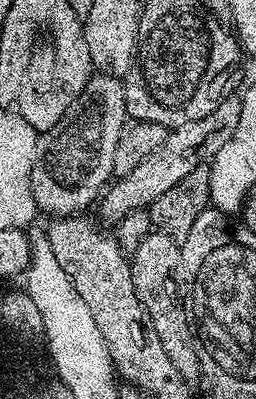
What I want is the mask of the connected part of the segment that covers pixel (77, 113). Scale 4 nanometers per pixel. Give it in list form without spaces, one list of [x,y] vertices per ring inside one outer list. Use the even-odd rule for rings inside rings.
[[[94,74],[75,100],[69,101],[62,113],[62,120],[47,132],[41,133],[36,142],[36,162],[32,162],[32,194],[35,205],[51,217],[73,216],[85,213],[90,203],[99,199],[100,193],[114,176],[116,141],[122,125],[127,123],[126,89],[123,81],[112,74]]]

